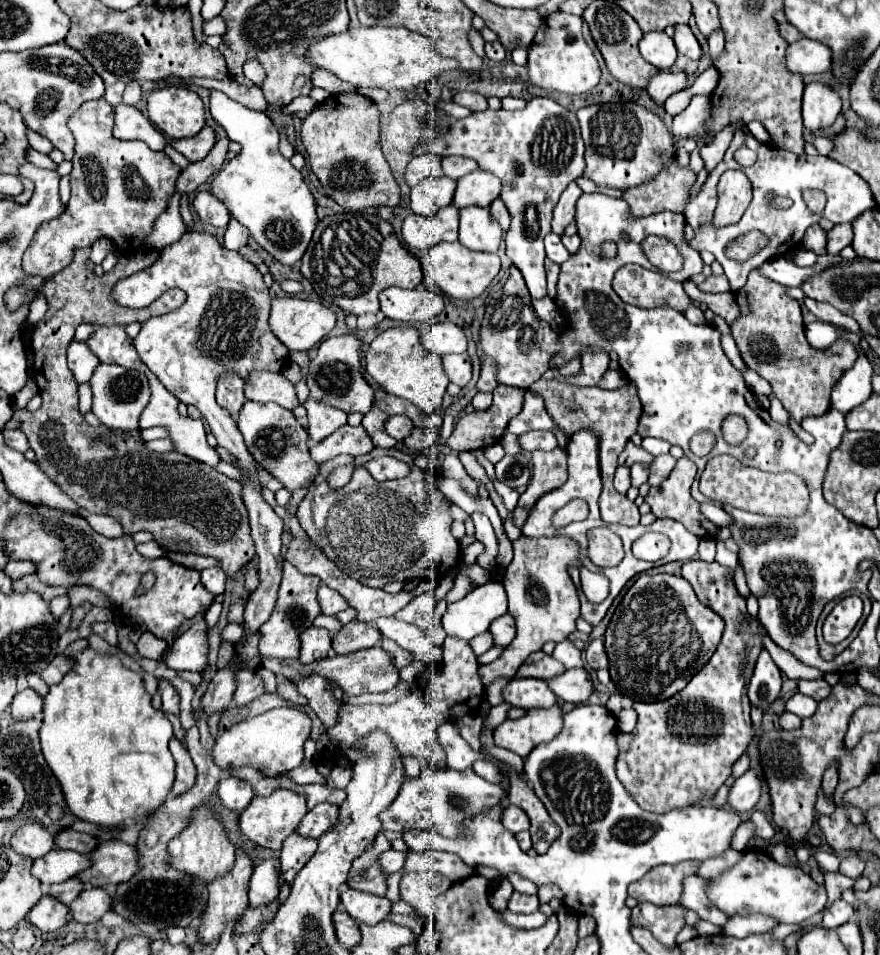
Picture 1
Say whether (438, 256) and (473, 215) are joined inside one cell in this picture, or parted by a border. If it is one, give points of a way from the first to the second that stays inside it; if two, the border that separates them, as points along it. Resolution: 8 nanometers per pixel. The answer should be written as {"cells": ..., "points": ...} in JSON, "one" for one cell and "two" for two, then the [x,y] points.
{"cells":"two","points":[[459,241],[468,250],[473,250],[476,252],[496,253]]}

